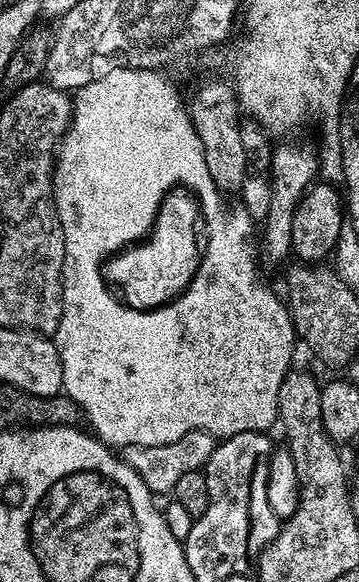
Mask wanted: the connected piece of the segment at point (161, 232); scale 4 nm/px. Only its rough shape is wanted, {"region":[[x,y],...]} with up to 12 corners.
{"region":[[169,191],[141,241],[111,255],[106,283],[135,311],[198,271],[200,204]]}

